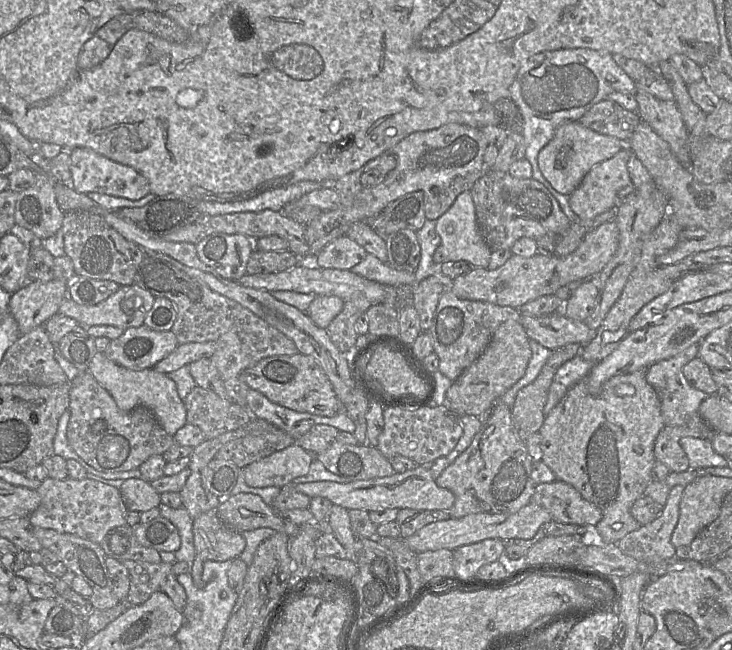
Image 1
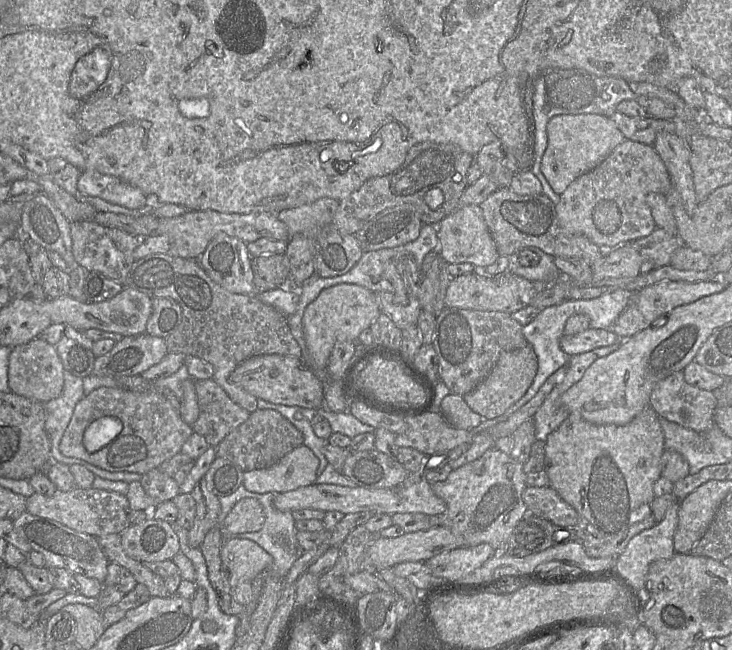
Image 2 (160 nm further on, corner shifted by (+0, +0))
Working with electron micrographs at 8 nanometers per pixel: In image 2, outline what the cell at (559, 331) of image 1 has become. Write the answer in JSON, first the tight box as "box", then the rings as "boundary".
{"box":[560,329,620,357],"boundary":[[[588,329],[575,335],[564,335],[560,340],[561,349],[569,357],[585,353],[596,348],[618,343],[620,338],[612,329]]]}

